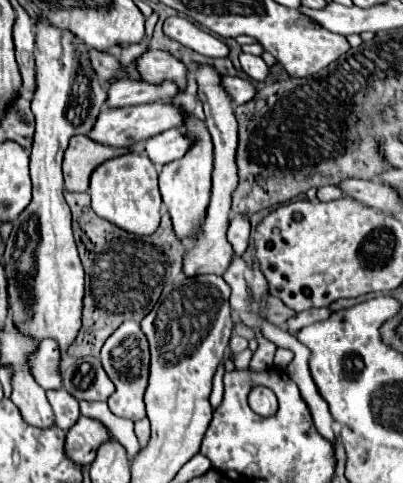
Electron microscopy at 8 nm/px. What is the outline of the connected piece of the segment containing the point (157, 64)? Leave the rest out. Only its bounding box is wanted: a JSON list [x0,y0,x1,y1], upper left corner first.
[136,50,188,106]

